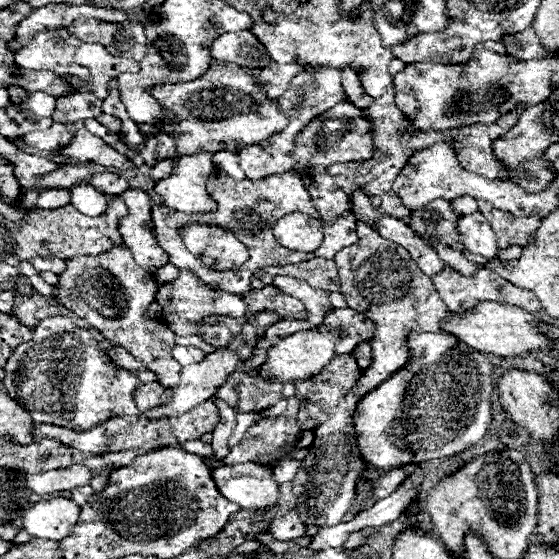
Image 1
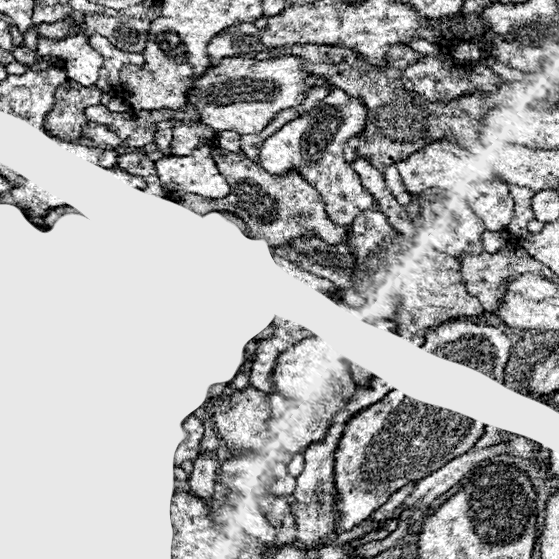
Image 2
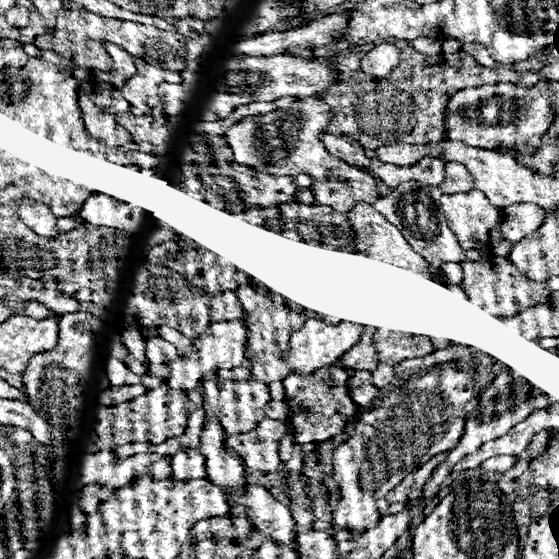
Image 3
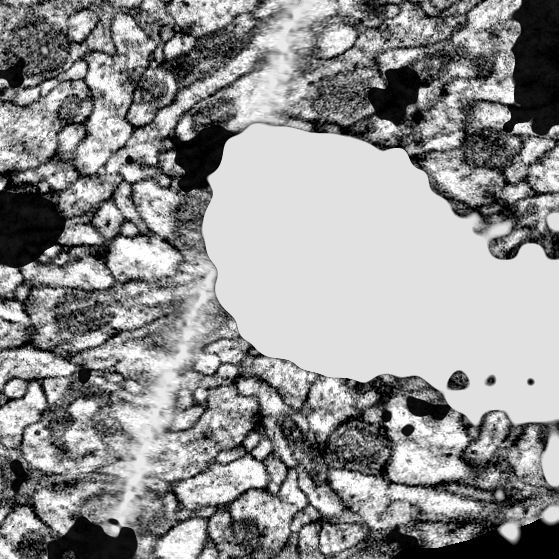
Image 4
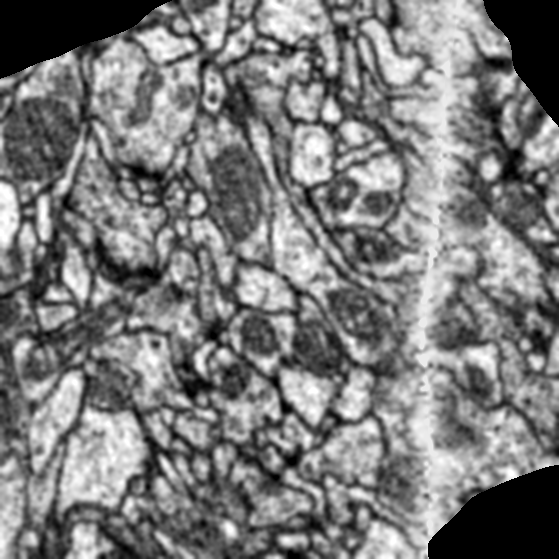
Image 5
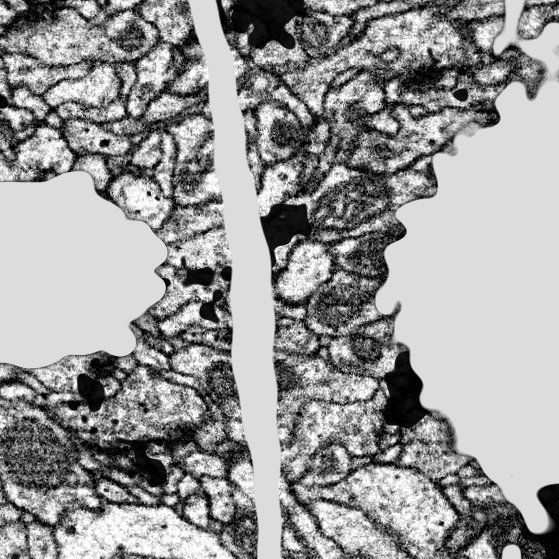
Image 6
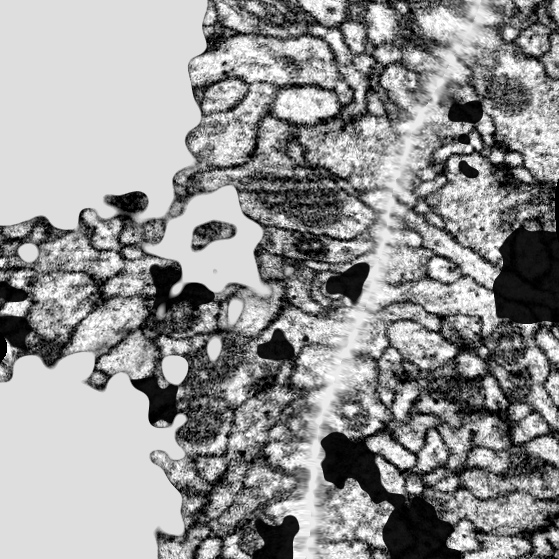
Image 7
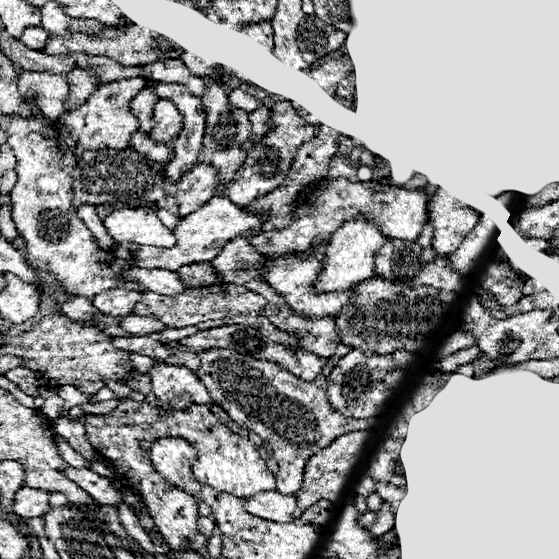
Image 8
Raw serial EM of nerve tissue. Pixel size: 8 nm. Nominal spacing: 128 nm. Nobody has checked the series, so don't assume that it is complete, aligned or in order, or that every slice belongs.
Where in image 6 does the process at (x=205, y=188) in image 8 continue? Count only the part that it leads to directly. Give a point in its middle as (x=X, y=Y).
(x=163, y=171)

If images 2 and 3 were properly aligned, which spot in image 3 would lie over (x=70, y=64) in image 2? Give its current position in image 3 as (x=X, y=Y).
(x=95, y=61)

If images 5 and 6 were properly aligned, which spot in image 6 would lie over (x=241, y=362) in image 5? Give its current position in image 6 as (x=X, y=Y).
(x=355, y=337)

